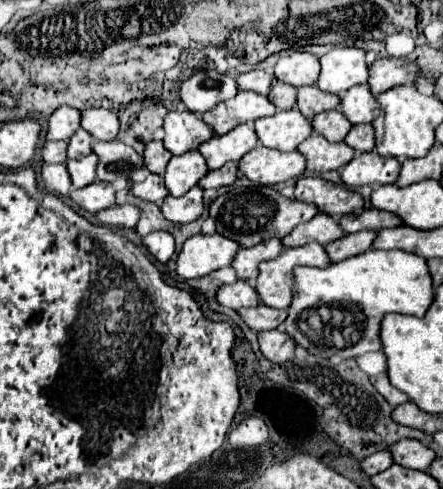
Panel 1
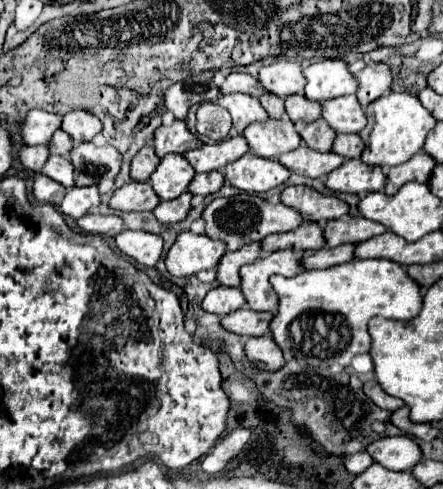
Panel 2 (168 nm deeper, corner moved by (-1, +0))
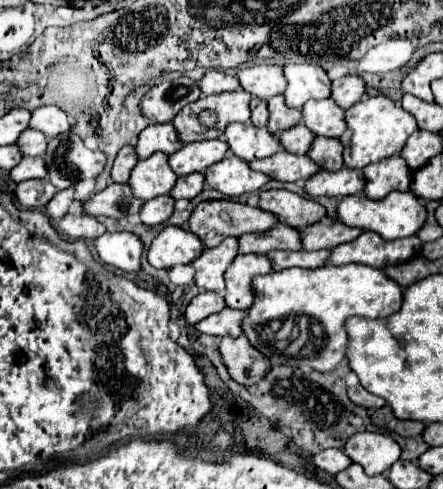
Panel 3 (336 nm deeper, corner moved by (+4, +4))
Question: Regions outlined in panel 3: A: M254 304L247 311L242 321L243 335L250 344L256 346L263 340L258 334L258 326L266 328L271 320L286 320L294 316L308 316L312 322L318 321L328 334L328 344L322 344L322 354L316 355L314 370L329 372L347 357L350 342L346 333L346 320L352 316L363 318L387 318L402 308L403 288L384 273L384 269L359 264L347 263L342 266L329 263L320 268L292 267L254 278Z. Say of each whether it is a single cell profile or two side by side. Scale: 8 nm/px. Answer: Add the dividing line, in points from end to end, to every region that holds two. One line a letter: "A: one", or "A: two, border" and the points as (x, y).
A: one

